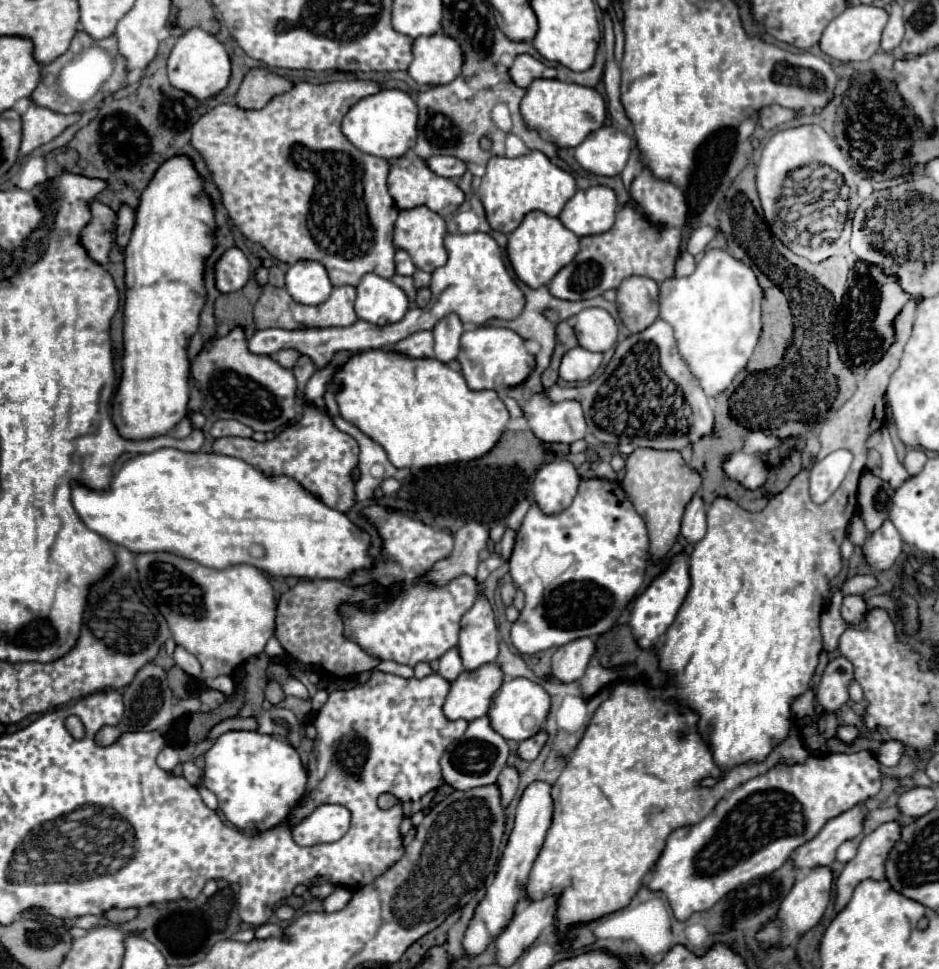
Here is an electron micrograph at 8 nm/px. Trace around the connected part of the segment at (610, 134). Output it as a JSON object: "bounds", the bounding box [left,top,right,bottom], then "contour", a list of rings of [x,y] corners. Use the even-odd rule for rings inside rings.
{"bounds":[575,124,633,176],"contour":[[[611,124],[601,126],[597,132],[591,132],[575,148],[575,158],[587,172],[601,176],[617,176],[623,172],[631,148],[633,138]]]}

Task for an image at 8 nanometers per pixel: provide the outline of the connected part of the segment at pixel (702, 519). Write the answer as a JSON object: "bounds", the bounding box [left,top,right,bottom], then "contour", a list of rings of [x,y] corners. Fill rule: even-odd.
{"bounds":[681,494,707,542],"contour":[[[695,494],[693,500],[685,508],[685,516],[681,522],[681,534],[689,542],[699,542],[707,532],[707,504],[701,494]]]}

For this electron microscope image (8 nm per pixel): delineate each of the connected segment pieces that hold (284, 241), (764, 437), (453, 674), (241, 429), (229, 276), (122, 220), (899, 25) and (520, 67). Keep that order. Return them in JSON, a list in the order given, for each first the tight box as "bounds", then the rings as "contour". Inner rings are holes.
[{"bounds":[191,80,399,286],"contour":[[[343,80],[319,86],[301,82],[289,92],[275,96],[261,110],[223,104],[209,110],[193,126],[191,144],[203,154],[221,188],[223,206],[239,232],[265,246],[277,260],[289,266],[297,260],[321,262],[327,268],[333,286],[357,286],[369,272],[383,278],[393,278],[395,274],[393,226],[399,208],[387,192],[387,174],[391,166],[385,158],[369,156],[359,148],[353,148],[341,132],[341,120],[349,108],[379,90],[381,86],[373,80]]]},{"bounds":[745,432,779,454],"contour":[[[749,432],[749,438],[745,440],[745,452],[747,454],[757,454],[757,452],[769,452],[771,448],[775,448],[779,444],[779,440],[775,436],[769,436],[767,432]]]},{"bounds":[437,648,463,682],"contour":[[[457,648],[447,650],[441,658],[439,658],[439,670],[437,670],[445,680],[453,682],[461,672],[463,672],[463,664],[461,664],[461,656]]]},{"bounds":[211,420,253,438],"contour":[[[217,420],[211,426],[211,436],[213,438],[223,438],[223,436],[245,436],[249,438],[253,434],[253,430],[237,420]]]},{"bounds":[215,248,251,294],"contour":[[[229,248],[215,264],[217,290],[223,294],[241,290],[249,278],[251,278],[251,266],[247,256],[239,248]]]},{"bounds":[117,204,135,248],"contour":[[[121,204],[119,206],[119,220],[117,220],[117,244],[119,248],[125,248],[131,232],[135,226],[135,210],[129,204]]]},{"bounds":[881,2,905,52],"contour":[[[897,2],[891,4],[891,16],[889,16],[889,22],[883,30],[883,38],[881,38],[881,50],[883,52],[893,52],[901,40],[903,40],[903,32],[905,32],[905,26],[903,26],[903,14],[901,14],[901,6]]]},{"bounds":[509,54,555,88],"contour":[[[519,54],[509,68],[509,76],[519,88],[527,88],[535,78],[555,78],[555,68],[545,66],[529,54]]]}]

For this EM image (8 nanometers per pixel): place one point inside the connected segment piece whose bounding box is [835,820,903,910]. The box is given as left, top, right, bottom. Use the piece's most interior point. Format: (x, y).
(870, 861)

